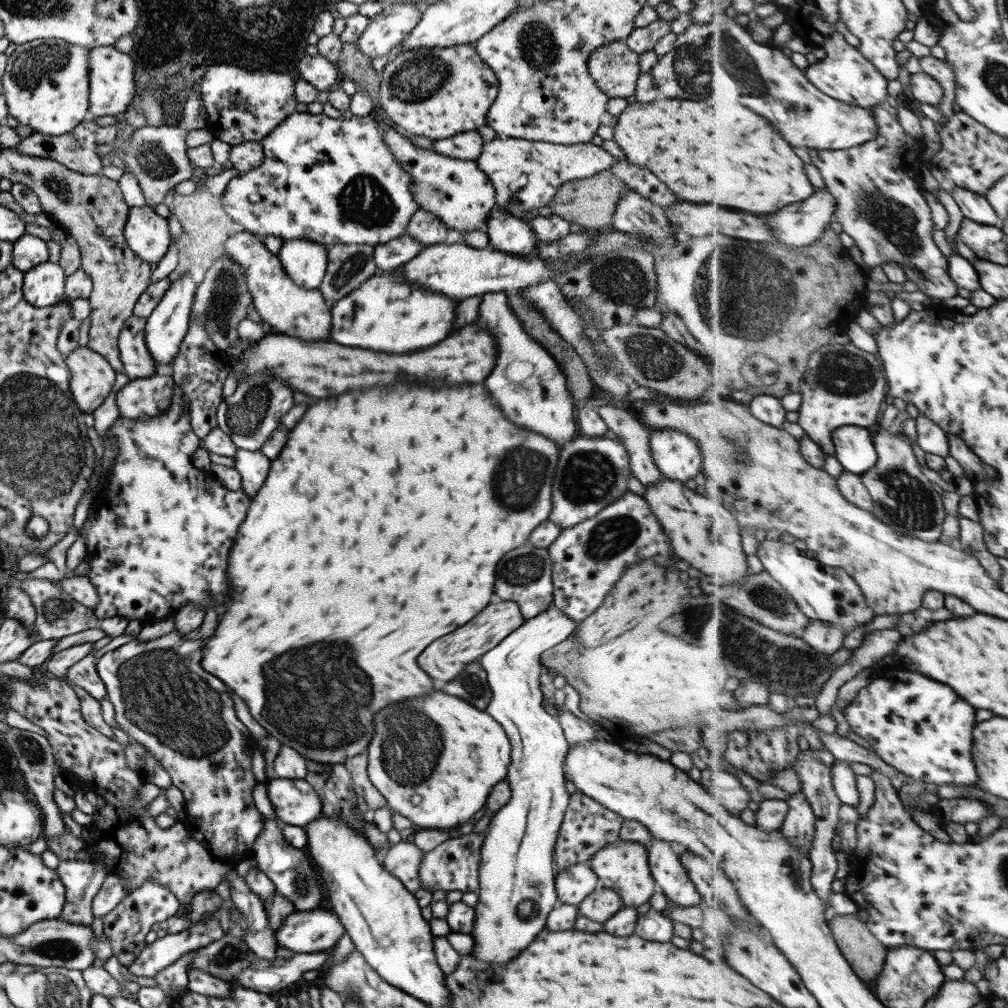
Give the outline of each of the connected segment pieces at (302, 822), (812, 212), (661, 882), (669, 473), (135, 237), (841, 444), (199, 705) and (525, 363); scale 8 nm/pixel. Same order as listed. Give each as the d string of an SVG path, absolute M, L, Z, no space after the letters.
M277 778L265 785L279 824L303 827L322 816L320 799L305 780Z
M824 187L814 192L811 200L791 204L767 216L767 224L775 234L774 242L787 246L809 246L818 243L825 229L834 220L835 211L837 200Z
M656 839L649 846L647 866L655 886L669 901L681 907L701 904L699 894L669 842Z
M655 429L649 434L651 460L666 479L698 482L701 455L697 443L673 429Z
M147 205L129 207L123 227L125 244L140 260L157 263L167 252L171 239L167 221Z
M847 425L834 432L835 457L844 471L862 475L873 468L879 460L875 446L876 428Z
M173 628L163 636L146 641L139 641L134 638L113 650L107 651L96 661L95 670L104 684L106 699L113 705L113 720L117 722L121 730L125 732L125 735L141 744L161 764L161 767L169 774L172 781L171 784L181 791L185 802L185 807L183 808L185 818L180 825L187 829L193 840L198 841L203 848L206 848L206 851L214 860L221 860L221 862L228 862L233 865L242 859L251 857L251 846L253 846L255 838L259 836L259 832L263 830L263 817L254 808L251 795L253 787L257 784L252 774L252 755L255 748L255 740L251 737L249 730L237 720L233 699L227 693L226 685L223 686L215 676L201 668L201 655L202 640L200 638L197 640L186 640L183 633L179 633L177 629Z
M484 293L480 297L477 317L473 322L493 336L496 345L495 364L483 379L483 388L511 424L545 436L561 447L578 433L574 422L574 405L566 390L565 374L553 356L523 331L522 325L507 306L507 294Z

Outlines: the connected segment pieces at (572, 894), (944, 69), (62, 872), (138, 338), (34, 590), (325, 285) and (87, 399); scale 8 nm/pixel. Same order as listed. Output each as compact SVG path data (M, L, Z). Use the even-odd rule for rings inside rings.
M587 863L565 867L554 876L557 900L563 904L579 904L587 894L593 892L597 880Z
M932 54L920 59L922 73L933 76L935 80L943 85L946 95L938 106L939 110L941 110L941 114L943 114L945 118L950 118L951 115L956 113L953 111L953 104L955 104L955 97L957 97L957 80L955 80L955 72L948 63L949 62L946 60L935 58Z
M101 860L61 861L55 868L64 887L65 901L58 918L69 924L91 926L91 903L106 874Z
M129 316L121 328L117 338L119 360L122 364L122 372L133 380L139 377L148 377L159 373L155 360L151 360L149 350L144 342L145 318Z
M25 578L17 582L17 587L27 594L36 611L33 624L40 640L63 638L63 636L98 626L99 621L90 608L75 602L67 592L61 592L61 588L55 586L49 579Z
M334 244L327 248L326 271L318 287L318 292L327 304L343 299L349 292L356 290L364 280L377 271L373 261L374 246L367 244Z
M78 346L64 356L69 371L68 390L76 408L87 414L99 408L115 382L115 371L103 356Z

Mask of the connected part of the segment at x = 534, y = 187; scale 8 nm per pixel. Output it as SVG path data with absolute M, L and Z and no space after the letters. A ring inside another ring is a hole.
M497 136L483 143L481 154L474 162L495 190L495 206L509 216L523 219L523 212L547 207L547 202L552 200L555 190L563 182L589 178L609 169L615 160L602 147L590 142L562 145Z

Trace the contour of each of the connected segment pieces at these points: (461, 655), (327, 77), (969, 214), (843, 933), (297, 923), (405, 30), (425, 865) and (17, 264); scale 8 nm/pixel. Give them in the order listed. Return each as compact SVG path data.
M495 600L493 604L489 604L483 608L483 612L479 612L475 618L471 618L467 624L463 624L461 628L453 630L447 636L441 636L439 640L433 640L419 656L417 656L417 664L419 668L423 668L423 672L427 672L433 680L443 680L449 682L453 680L463 668L465 664L477 661L478 658L487 650L497 645L501 639L509 635L511 631L523 624L526 620L521 616L521 612L516 602L505 600Z
M305 53L297 62L299 78L311 84L318 91L328 91L335 85L337 70L335 64L321 56L307 56Z
M955 186L951 194L967 218L979 224L999 227L999 215L986 195L977 194L963 186Z
M857 913L852 915L834 914L830 917L829 923L839 948L853 965L854 971L866 982L877 980L886 966L889 948L869 932L867 924L859 919Z
M320 907L287 915L274 932L276 944L294 954L326 951L335 946L343 934L344 928L332 910Z
M407 2L383 6L381 11L369 19L357 39L356 47L370 60L390 54L409 36L421 18L422 10L419 5Z
M466 828L455 838L449 838L441 844L423 853L417 870L421 889L429 892L435 890L461 890L461 892L475 892L479 888L479 848L485 838L483 831L472 833Z
M25 233L13 242L11 266L22 274L31 271L31 268L47 260L48 249L42 239Z

